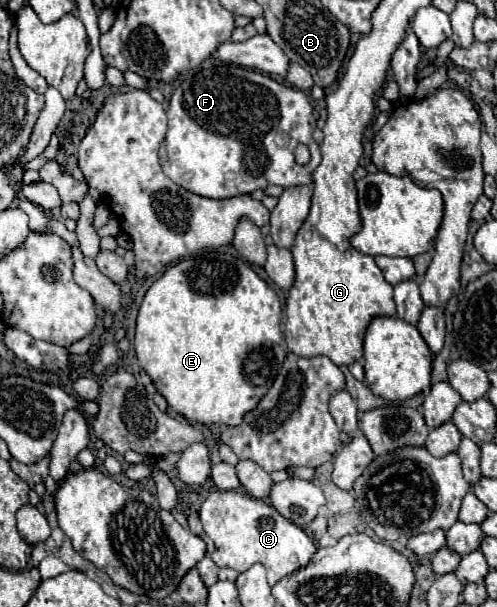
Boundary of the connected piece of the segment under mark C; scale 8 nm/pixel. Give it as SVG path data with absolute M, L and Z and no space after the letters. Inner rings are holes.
M241 490L211 492L199 508L199 518L205 534L215 546L211 558L219 568L229 566L237 572L243 572L251 564L259 562L267 568L267 578L271 586L297 568L305 566L317 550L313 540L299 526L283 518L271 504L253 498Z

